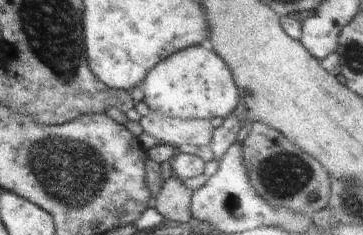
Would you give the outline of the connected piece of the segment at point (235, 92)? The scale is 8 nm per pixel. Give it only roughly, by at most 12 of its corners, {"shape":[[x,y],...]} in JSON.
{"shape":[[203,46],[142,80],[151,111],[227,118],[240,104],[231,70]]}

